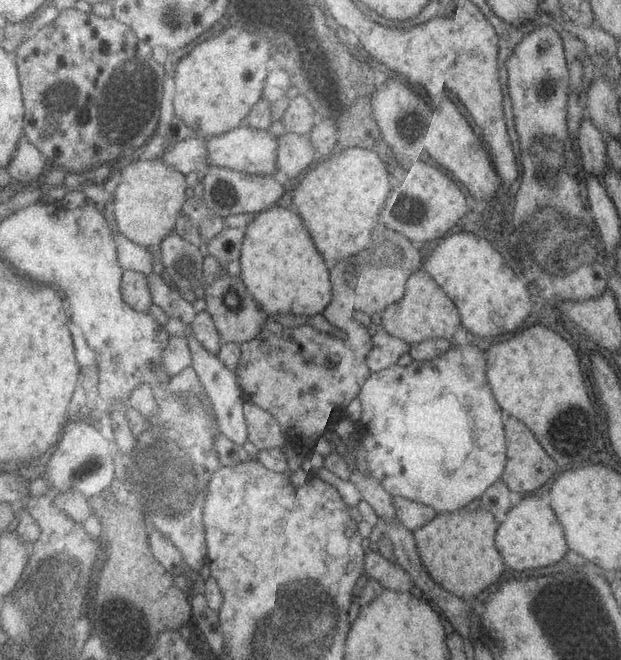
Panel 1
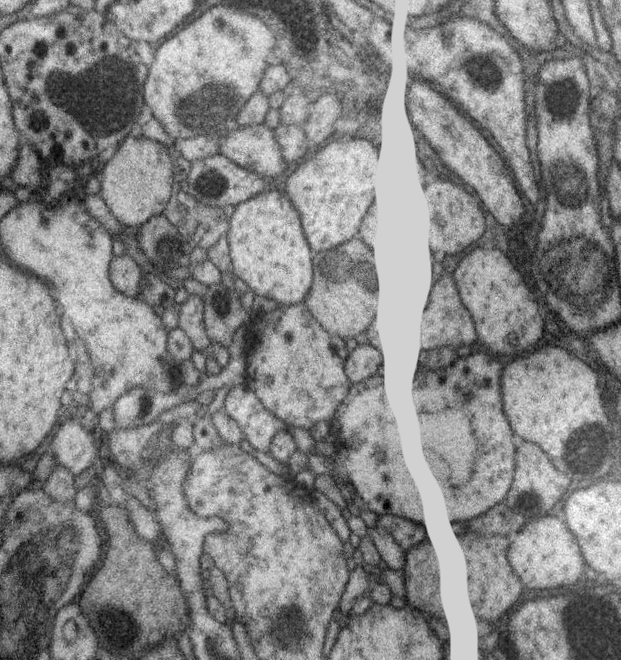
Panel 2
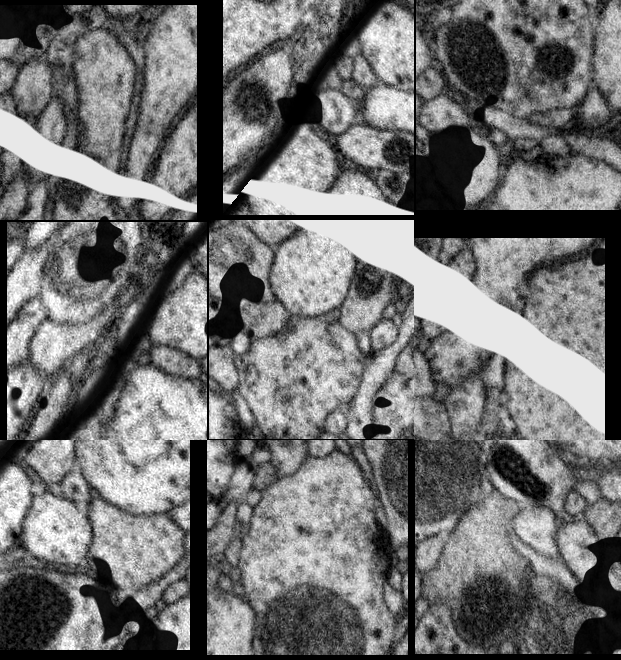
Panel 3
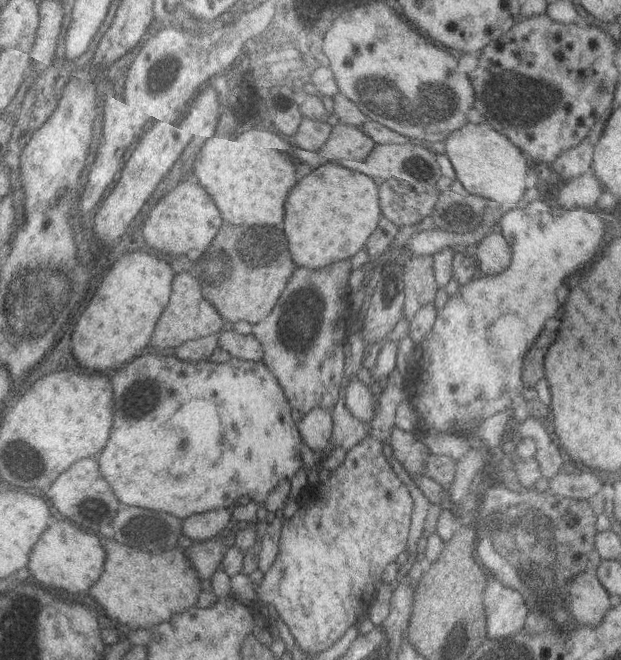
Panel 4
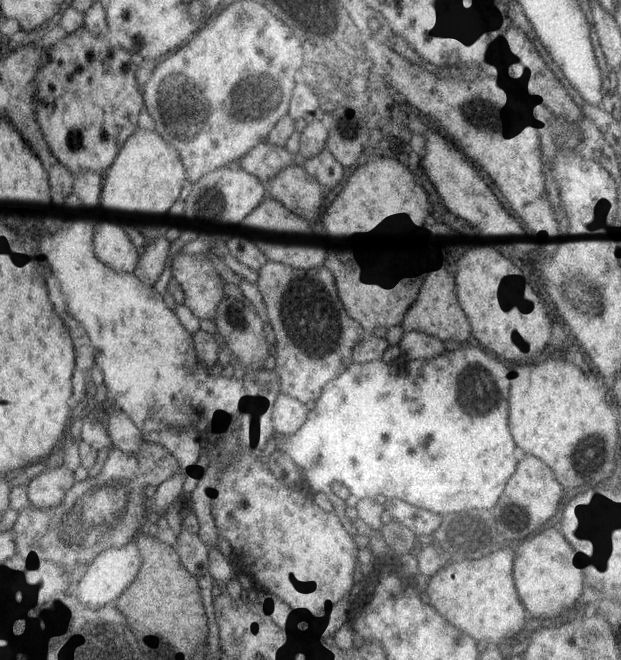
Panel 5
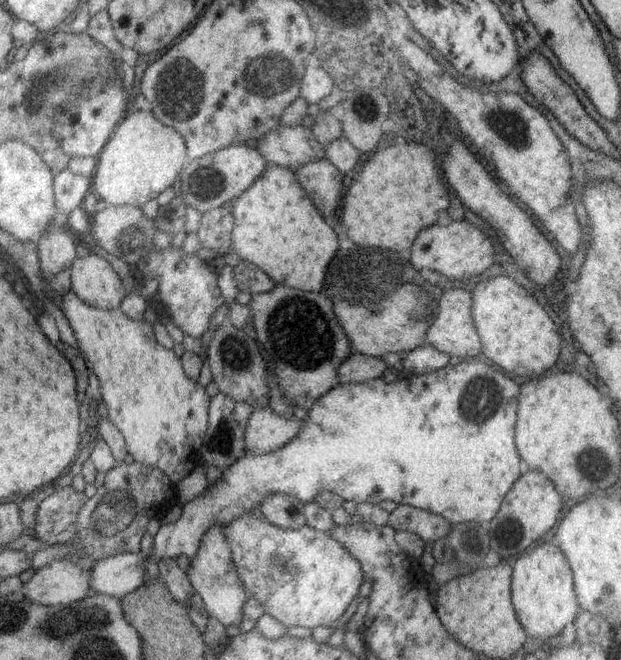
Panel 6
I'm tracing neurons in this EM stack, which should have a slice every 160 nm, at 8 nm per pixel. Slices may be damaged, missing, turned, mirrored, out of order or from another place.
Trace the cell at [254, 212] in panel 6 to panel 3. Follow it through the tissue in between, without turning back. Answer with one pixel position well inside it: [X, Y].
[311, 273]

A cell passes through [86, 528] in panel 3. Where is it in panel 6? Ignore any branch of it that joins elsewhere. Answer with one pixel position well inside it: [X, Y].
[544, 598]

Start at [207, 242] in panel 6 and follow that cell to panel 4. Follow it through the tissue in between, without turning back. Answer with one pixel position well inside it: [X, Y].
[405, 201]

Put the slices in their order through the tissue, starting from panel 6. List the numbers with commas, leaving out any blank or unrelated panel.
6, 5, 4, 2, 1, 3

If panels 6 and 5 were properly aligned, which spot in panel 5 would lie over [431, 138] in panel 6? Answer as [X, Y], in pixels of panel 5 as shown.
[423, 152]

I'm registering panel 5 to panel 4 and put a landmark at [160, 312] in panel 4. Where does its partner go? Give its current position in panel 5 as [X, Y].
[454, 300]

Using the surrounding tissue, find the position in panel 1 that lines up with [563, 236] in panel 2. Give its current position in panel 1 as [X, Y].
[550, 226]

